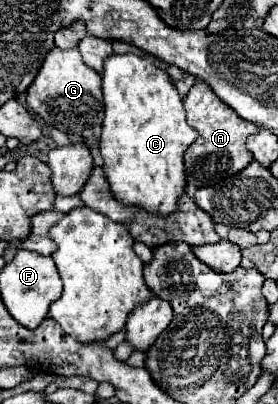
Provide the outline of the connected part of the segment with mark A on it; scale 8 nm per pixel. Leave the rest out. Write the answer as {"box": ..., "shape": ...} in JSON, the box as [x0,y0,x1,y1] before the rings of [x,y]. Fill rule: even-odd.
{"box":[184,81,258,195],"shape":[[[204,81],[194,83],[194,87],[188,91],[188,95],[184,97],[184,109],[188,115],[186,117],[188,123],[198,131],[198,139],[184,153],[186,193],[194,195],[196,189],[214,185],[242,171],[254,159],[246,149],[246,139],[248,135],[258,131],[258,125],[238,117],[228,105],[224,105],[218,97],[214,97],[214,91]]]}

